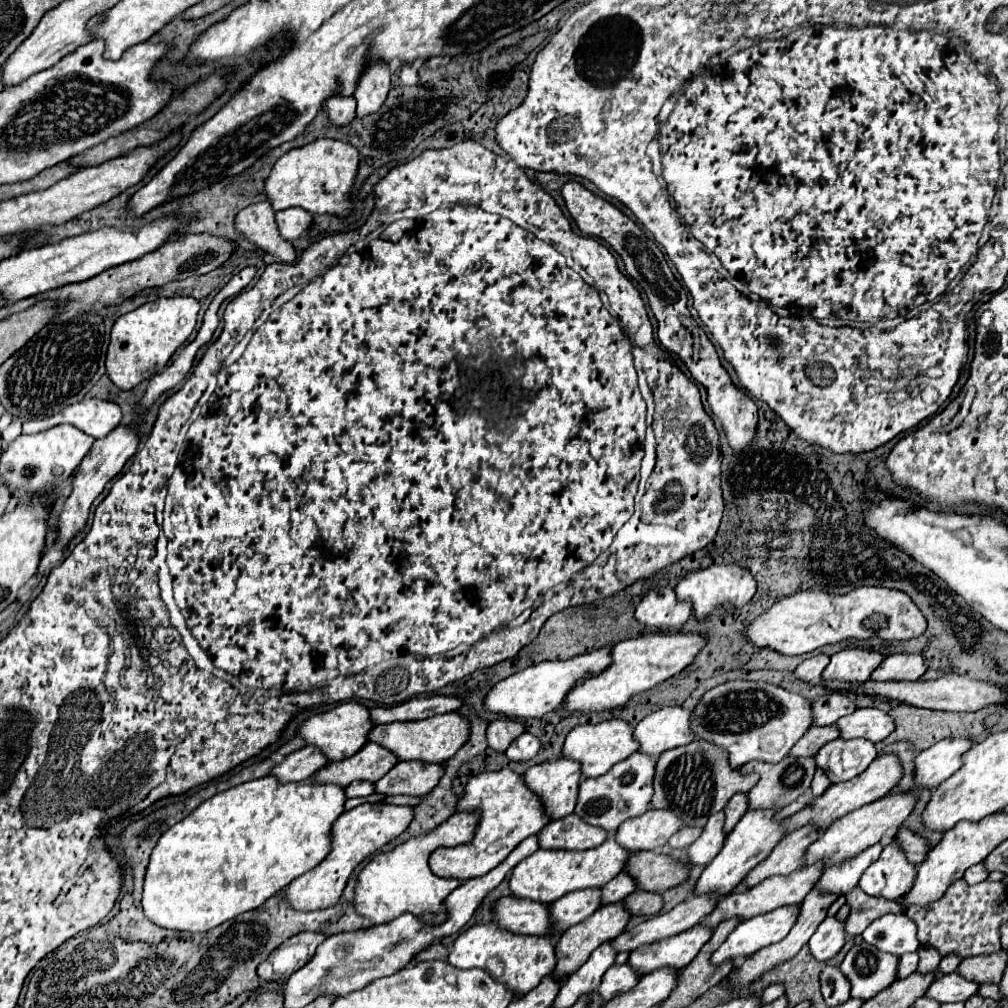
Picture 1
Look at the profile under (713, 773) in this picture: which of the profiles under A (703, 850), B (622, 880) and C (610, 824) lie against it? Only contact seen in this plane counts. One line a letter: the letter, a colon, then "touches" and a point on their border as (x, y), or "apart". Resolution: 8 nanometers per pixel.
A: touches (710, 816)
B: apart
C: touches (652, 782)

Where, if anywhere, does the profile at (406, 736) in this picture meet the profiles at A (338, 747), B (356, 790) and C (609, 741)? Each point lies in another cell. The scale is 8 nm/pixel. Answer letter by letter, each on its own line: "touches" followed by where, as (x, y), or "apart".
A: touches (369, 733)
B: apart
C: apart

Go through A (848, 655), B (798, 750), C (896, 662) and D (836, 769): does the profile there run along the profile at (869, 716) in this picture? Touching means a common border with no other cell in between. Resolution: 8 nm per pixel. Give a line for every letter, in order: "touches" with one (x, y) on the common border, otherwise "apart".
A: apart
B: touches (837, 730)
C: apart
D: touches (857, 738)

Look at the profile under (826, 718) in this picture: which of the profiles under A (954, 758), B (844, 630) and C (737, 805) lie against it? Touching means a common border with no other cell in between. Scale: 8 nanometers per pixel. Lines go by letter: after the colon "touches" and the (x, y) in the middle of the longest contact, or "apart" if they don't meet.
A: apart
B: apart
C: apart

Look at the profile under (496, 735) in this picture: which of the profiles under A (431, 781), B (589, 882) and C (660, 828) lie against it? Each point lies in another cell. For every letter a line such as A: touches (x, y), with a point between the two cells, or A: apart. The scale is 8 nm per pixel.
A: apart
B: apart
C: apart

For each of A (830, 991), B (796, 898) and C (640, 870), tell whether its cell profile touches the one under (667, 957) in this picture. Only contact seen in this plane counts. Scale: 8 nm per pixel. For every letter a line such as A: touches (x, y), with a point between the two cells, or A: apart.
A: apart
B: touches (705, 926)
C: apart

